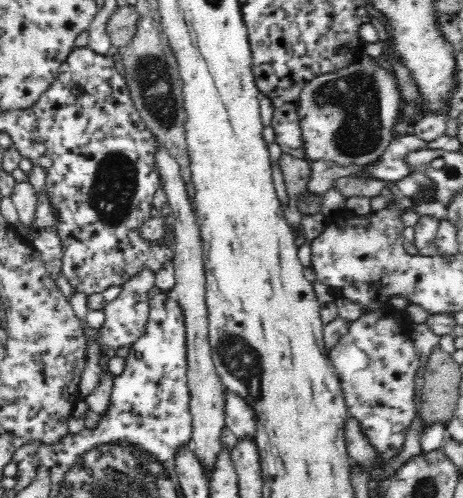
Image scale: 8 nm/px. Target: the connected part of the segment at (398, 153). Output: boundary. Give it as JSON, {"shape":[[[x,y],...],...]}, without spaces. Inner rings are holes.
{"shape":[[[412,133],[399,137],[393,134],[389,147],[379,157],[379,161],[371,166],[367,176],[387,181],[393,185],[396,181],[406,178],[411,173],[409,164],[402,161],[404,156],[408,152],[425,149],[426,146],[428,146],[428,140],[422,140]]]}

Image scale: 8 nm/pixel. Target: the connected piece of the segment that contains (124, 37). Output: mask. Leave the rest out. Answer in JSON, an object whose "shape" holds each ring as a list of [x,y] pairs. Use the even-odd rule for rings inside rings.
{"shape":[[[117,6],[106,20],[105,31],[110,37],[111,46],[119,49],[126,46],[136,34],[139,18],[135,6]]]}

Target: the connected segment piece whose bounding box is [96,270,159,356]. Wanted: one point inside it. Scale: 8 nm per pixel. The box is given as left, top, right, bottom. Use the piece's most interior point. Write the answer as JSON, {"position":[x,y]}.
{"position":[126,317]}

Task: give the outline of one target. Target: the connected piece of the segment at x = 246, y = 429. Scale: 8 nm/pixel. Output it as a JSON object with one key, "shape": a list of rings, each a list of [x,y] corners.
{"shape":[[[226,391],[225,425],[240,439],[254,439],[257,418],[254,409],[236,393]]]}

